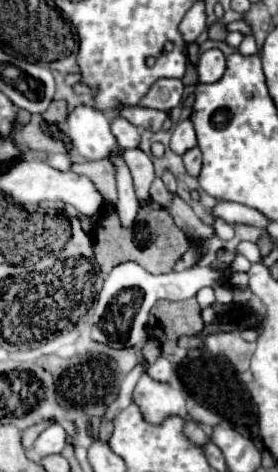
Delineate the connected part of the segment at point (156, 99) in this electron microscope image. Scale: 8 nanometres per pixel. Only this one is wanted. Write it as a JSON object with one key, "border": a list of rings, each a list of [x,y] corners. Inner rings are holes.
{"border":[[[162,78],[162,80],[156,80],[152,84],[152,88],[138,102],[138,106],[146,106],[146,108],[156,108],[156,110],[170,112],[172,108],[176,108],[180,104],[182,94],[184,94],[182,80],[178,80],[178,78]]]}

